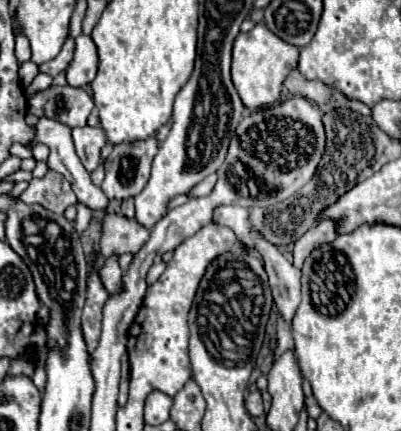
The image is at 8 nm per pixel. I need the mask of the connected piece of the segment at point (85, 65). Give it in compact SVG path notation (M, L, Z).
M80 34L76 38L76 52L74 52L74 60L70 62L66 76L68 76L68 84L82 88L88 86L98 70L98 54L96 54L96 46L92 42L90 36Z

